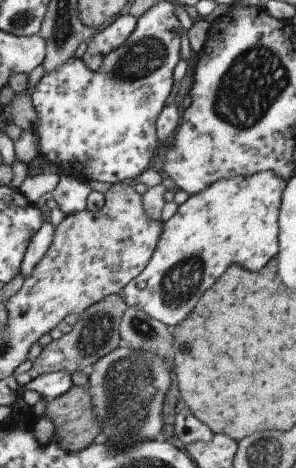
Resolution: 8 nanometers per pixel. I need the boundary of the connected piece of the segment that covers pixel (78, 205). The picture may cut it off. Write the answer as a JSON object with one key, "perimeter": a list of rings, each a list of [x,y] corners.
{"perimeter":[[[59,176],[59,181],[51,193],[53,201],[64,215],[78,213],[85,210],[85,201],[91,189],[80,178]]]}

